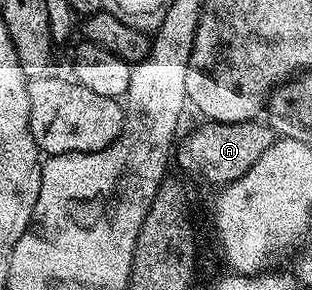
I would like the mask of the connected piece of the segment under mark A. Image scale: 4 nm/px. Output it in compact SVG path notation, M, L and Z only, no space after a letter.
M205 120L201 124L182 146L179 162L187 171L200 175L209 183L217 184L216 186L224 186L235 179L240 179L275 139L275 133L270 125L259 120L250 122Z

